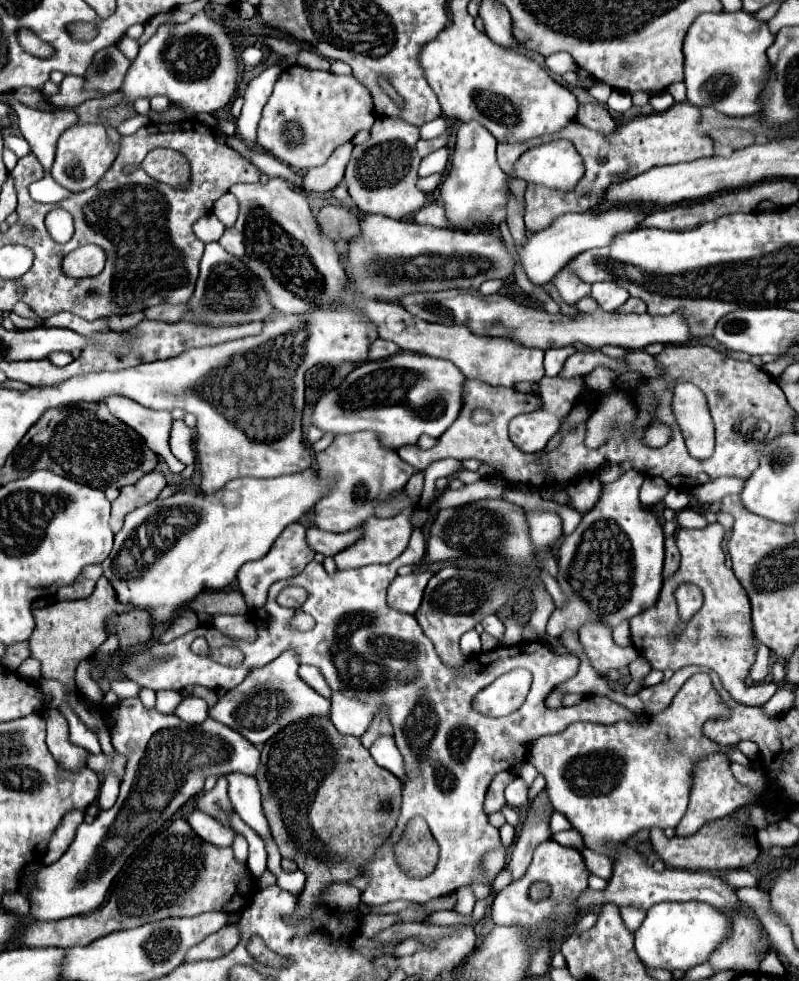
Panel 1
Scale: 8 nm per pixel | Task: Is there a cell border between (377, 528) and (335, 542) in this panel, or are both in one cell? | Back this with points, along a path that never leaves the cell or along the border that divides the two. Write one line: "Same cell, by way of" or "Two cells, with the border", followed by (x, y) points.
Two cells, with the border (333, 557), (340, 554), (340, 551), (345, 551), (348, 550), (348, 547), (355, 546), (360, 539), (366, 537), (366, 532), (362, 528)

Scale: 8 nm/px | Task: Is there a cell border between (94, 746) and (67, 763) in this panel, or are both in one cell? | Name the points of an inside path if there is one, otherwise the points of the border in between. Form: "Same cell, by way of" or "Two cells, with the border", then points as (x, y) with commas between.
Two cells, with the border (59, 708), (69, 723), (70, 741), (74, 745), (88, 751), (89, 754)

